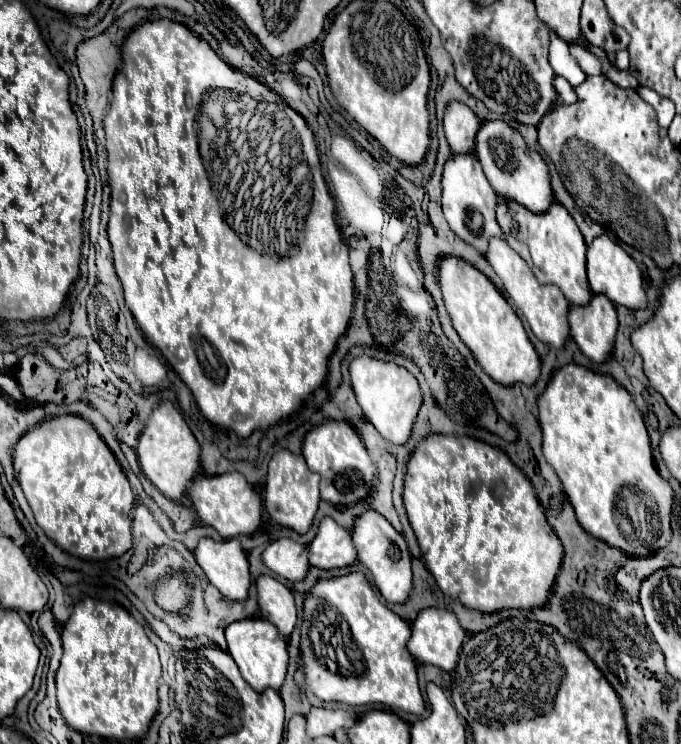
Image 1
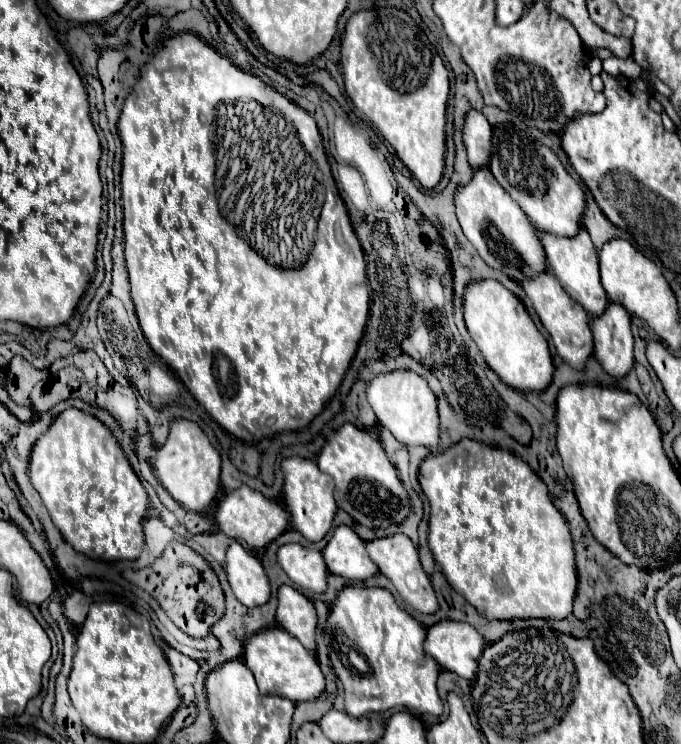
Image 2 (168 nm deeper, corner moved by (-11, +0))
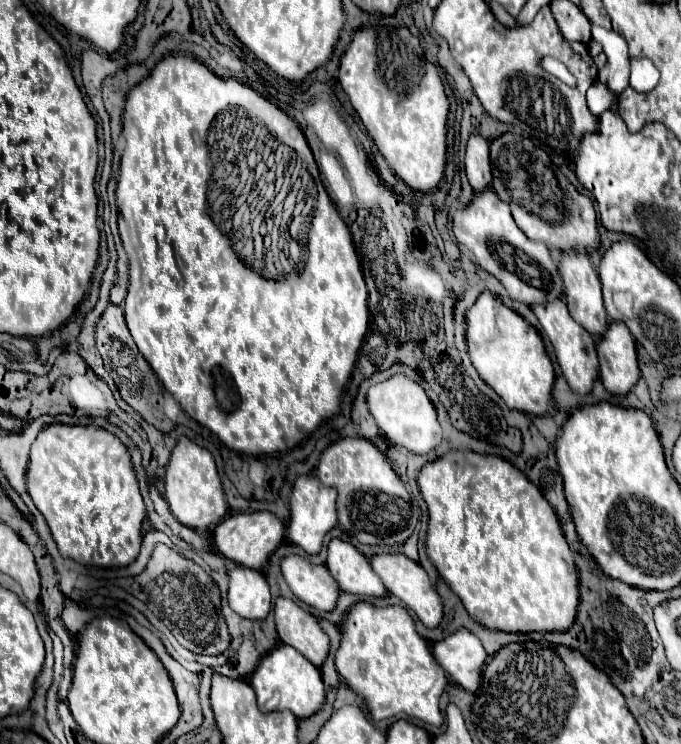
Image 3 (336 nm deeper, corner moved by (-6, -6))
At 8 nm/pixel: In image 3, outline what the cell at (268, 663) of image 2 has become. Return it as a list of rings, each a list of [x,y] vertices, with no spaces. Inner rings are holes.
[[[288,644],[276,646],[258,662],[254,674],[250,674],[250,686],[258,696],[258,708],[262,712],[290,710],[292,714],[296,714],[296,718],[312,716],[322,708],[326,698],[320,670]]]

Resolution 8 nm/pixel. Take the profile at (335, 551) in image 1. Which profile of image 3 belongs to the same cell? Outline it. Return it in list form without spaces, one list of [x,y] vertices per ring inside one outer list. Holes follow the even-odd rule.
[[[332,538],[328,544],[326,568],[338,582],[342,592],[358,596],[384,596],[386,588],[374,574],[370,560],[362,556],[350,542]]]

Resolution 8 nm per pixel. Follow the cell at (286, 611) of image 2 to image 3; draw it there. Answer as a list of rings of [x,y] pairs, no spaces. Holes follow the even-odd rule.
[[[282,596],[276,598],[274,620],[280,640],[294,646],[306,660],[320,668],[328,654],[330,640],[320,628],[318,620],[310,612],[302,610],[298,604]]]

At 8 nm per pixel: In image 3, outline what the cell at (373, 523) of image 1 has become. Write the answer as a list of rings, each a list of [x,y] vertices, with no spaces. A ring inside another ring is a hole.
[[[374,554],[370,558],[370,564],[372,564],[374,572],[380,576],[380,580],[384,582],[386,590],[390,594],[394,594],[396,598],[400,598],[410,610],[414,610],[424,626],[436,628],[440,624],[440,620],[442,620],[442,600],[440,600],[438,592],[434,590],[434,586],[430,584],[428,574],[424,572],[424,568],[418,562],[410,560],[404,554]]]

